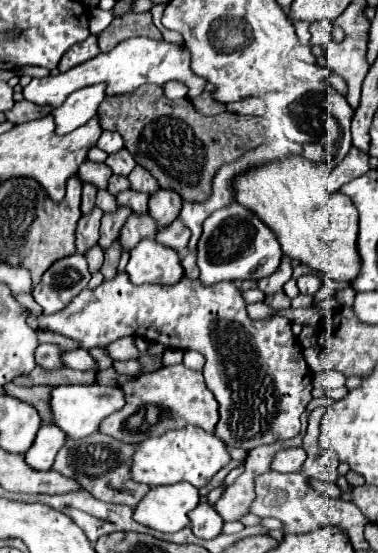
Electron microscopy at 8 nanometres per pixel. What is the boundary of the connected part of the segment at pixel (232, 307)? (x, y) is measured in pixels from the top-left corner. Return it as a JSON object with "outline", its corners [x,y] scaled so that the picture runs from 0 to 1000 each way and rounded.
{"outline":[[[307,495],[291,510],[270,510],[254,524],[222,521],[196,542],[143,568],[85,568],[69,575],[85,597],[132,597],[190,611],[217,633],[249,626],[286,626],[291,618],[328,608],[376,608],[386,618],[418,618],[439,629],[471,633],[519,633],[545,647],[540,687],[550,705],[577,727],[582,759],[566,785],[603,810],[667,814],[693,803],[730,796],[778,792],[794,781],[794,749],[810,741],[810,731],[825,723],[825,676],[799,647],[788,615],[767,597],[767,579],[757,582],[672,582],[651,568],[651,546],[635,535],[635,524],[614,510],[577,510],[540,517],[481,503],[460,517],[354,517],[339,506],[339,495]]]}

